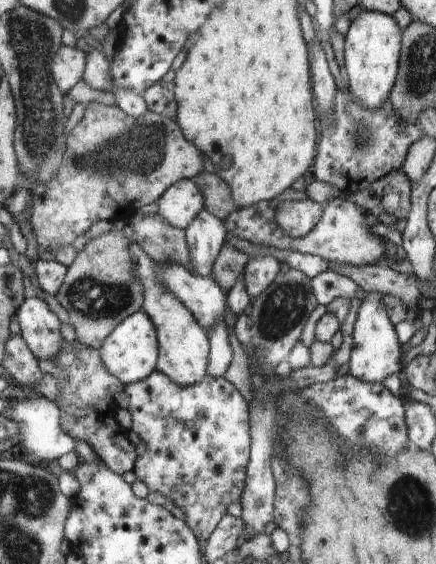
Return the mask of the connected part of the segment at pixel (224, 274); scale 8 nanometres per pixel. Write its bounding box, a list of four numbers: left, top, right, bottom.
[210,245,248,291]

